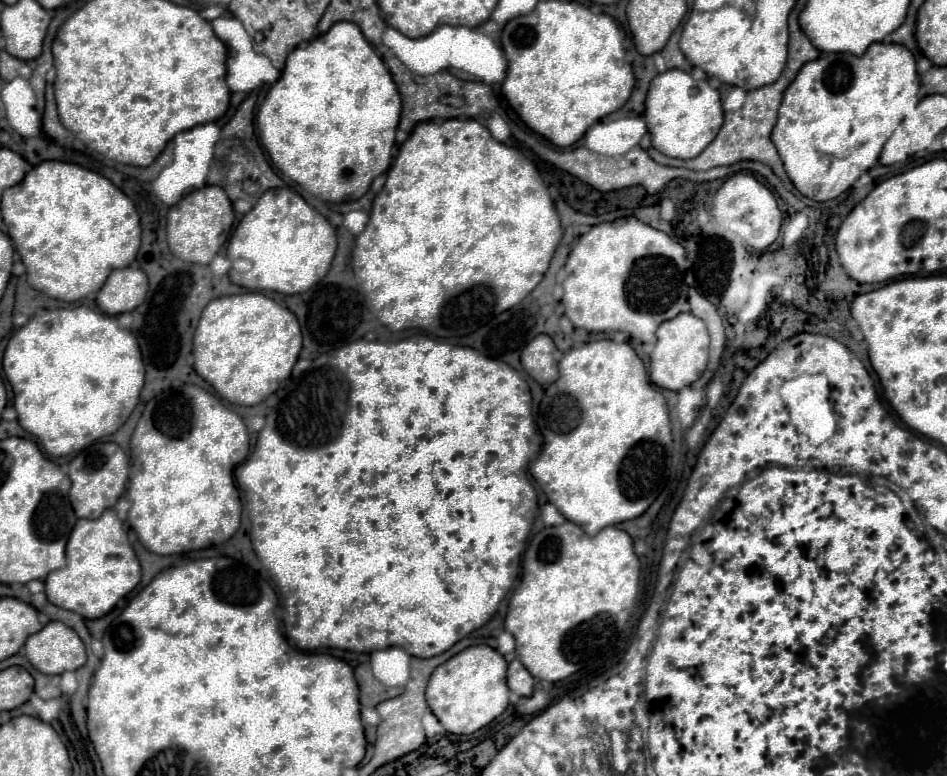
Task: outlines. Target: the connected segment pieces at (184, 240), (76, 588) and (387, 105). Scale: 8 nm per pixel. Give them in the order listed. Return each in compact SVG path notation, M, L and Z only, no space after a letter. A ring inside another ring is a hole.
M204 186L200 190L192 190L186 194L174 208L168 212L168 246L170 252L192 264L210 264L216 252L230 238L234 226L234 210L226 192L220 186Z
M106 510L96 520L78 520L66 546L66 566L46 578L46 596L52 604L72 610L82 618L102 618L120 598L130 594L140 582L140 562L128 542L122 520L114 510ZM120 558L122 562L112 562Z
M336 22L326 34L290 52L282 76L258 108L256 126L264 148L282 174L322 200L348 202L362 198L372 180L390 168L401 108L401 96L390 72L360 28L352 22Z

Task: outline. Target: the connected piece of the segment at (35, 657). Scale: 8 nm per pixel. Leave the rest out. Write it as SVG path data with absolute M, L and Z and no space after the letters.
M48 622L26 640L26 658L42 674L64 674L86 664L86 650L80 636L64 622Z

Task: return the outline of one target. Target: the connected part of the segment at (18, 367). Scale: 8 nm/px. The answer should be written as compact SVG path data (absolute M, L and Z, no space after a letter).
M86 306L46 310L18 328L6 346L2 371L14 392L13 407L24 430L38 438L44 453L53 458L78 453L100 438L112 436L132 414L144 386L144 364L138 340L118 326L114 316Z

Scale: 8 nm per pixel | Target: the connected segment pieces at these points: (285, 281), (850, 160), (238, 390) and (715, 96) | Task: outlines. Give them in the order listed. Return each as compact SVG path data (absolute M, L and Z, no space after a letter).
M288 188L266 190L256 206L240 220L230 242L230 280L238 286L262 292L302 294L318 284L330 270L336 252L336 232L306 200Z
M876 42L876 44L870 44L870 48L866 50L864 56L854 56L854 54L820 54L820 58L804 64L798 72L798 76L794 78L794 82L786 88L784 92L784 98L782 98L782 106L778 110L778 122L772 130L772 142L784 162L784 170L788 174L788 178L792 180L792 184L796 186L796 190L810 198L810 200L816 200L816 202L824 202L824 200L832 200L832 198L838 198L842 192L846 192L864 172L868 172L870 168L874 168L878 164L878 156L886 144L886 140L892 136L892 132L900 126L900 122L904 120L904 116L916 108L920 96L920 80L918 80L918 72L916 72L916 62L914 62L914 56L910 54L908 48L904 48L902 44L884 44L884 42Z
M260 292L222 296L222 298L212 300L202 310L202 316L194 334L194 370L226 402L240 404L240 406L256 406L262 400L266 400L270 394L274 394L280 382L284 382L290 376L298 360L300 348L302 348L300 324L288 308L278 306L272 298Z
M666 70L650 82L646 96L644 120L648 124L648 134L652 146L670 158L696 158L718 134L724 122L724 110L718 90L708 82L694 80L684 70Z

